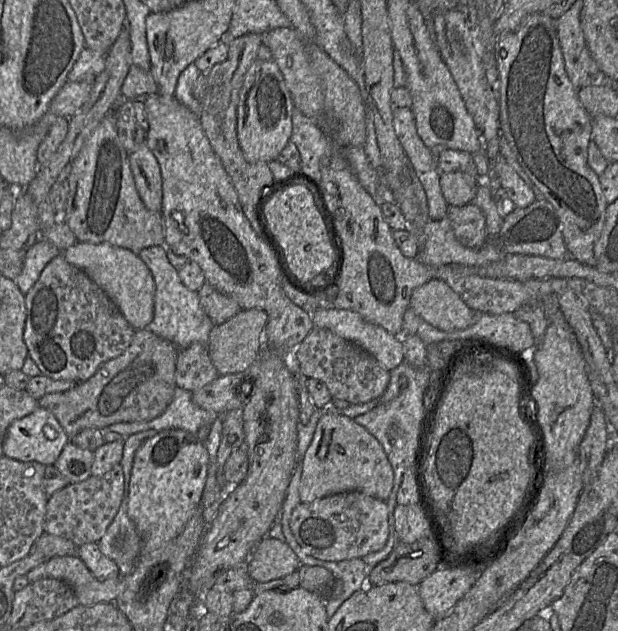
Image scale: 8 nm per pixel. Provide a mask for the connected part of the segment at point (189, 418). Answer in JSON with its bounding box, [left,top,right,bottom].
[100,387,218,438]

